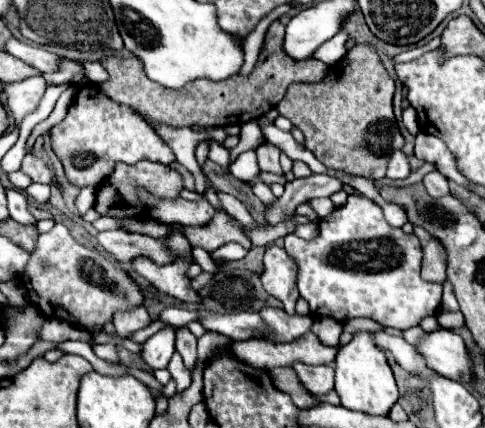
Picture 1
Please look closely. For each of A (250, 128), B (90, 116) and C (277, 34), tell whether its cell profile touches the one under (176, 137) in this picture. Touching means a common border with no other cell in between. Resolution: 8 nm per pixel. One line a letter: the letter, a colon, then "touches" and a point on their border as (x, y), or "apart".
A: apart
B: touches (165, 142)
C: touches (172, 127)

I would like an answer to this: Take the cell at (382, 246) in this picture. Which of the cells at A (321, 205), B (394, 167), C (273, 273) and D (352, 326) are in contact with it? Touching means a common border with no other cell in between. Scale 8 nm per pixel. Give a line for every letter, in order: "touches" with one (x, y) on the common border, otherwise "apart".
A: touches (327, 215)
B: apart
C: touches (298, 271)
D: touches (366, 317)

